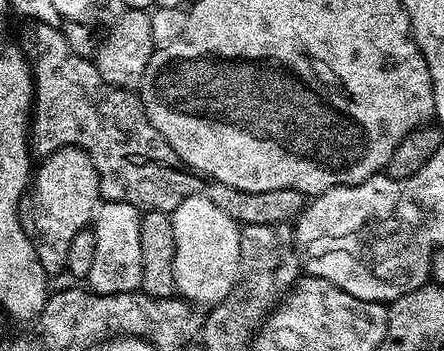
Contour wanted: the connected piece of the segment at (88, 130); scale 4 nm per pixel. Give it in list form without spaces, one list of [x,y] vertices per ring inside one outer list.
[[[30,22],[25,26],[27,27],[26,33],[23,34],[22,40],[20,36],[20,47],[22,51],[26,53],[26,61],[30,64],[30,75],[34,77],[34,106],[30,114],[29,141],[31,153],[33,153],[35,157],[45,158],[51,156],[52,153],[61,148],[79,148],[82,152],[86,152],[90,156],[92,166],[98,175],[98,190],[101,199],[103,201],[128,202],[142,212],[165,212],[172,214],[176,210],[176,206],[180,206],[180,202],[184,202],[184,198],[201,196],[203,193],[212,202],[218,200],[218,184],[213,182],[207,183],[197,172],[191,172],[190,169],[182,163],[182,160],[176,154],[176,150],[172,150],[172,146],[168,146],[168,142],[156,130],[156,126],[152,126],[152,122],[144,110],[141,99],[139,99],[131,89],[117,88],[108,82],[104,82],[104,78],[100,74],[100,70],[95,66],[93,59],[76,54],[71,50],[70,41],[66,39],[65,31],[63,31],[61,27],[37,22]]]

